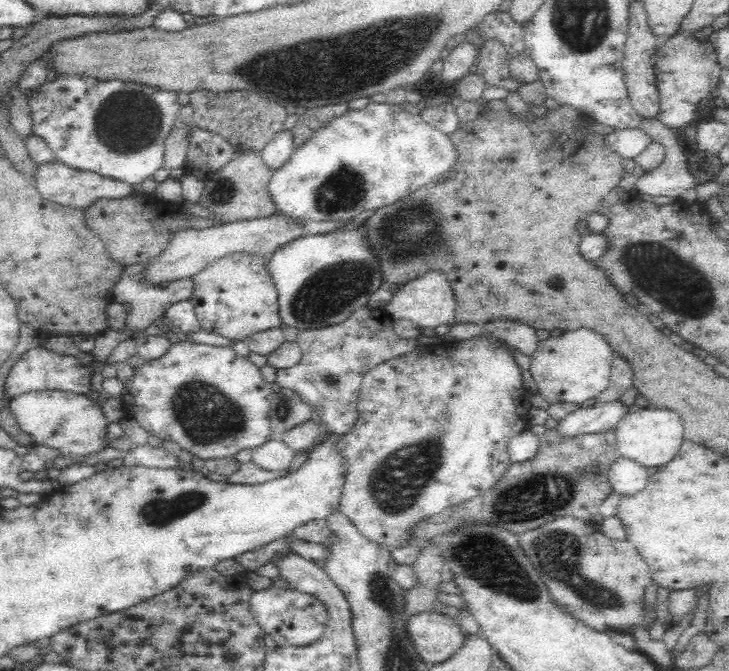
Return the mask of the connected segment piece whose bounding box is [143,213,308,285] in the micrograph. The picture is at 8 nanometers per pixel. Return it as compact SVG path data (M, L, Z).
M274 214L268 216L256 217L250 220L235 220L229 223L219 223L208 225L206 228L199 229L182 229L176 232L174 236L168 241L166 248L143 268L144 275L152 281L152 283L163 284L168 281L178 280L182 278L189 278L192 273L197 273L202 267L208 266L210 262L224 258L231 252L254 252L258 256L271 257L278 248L282 248L284 244L296 240L296 238L303 237L308 232L306 223L303 219L294 220L294 217L284 216L284 214Z

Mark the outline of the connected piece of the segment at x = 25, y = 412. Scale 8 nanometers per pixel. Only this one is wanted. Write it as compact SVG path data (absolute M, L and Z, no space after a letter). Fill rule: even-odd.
M48 389L32 391L11 399L10 411L16 417L20 428L31 436L33 444L56 447L60 449L60 454L64 456L86 459L92 451L97 451L102 447L108 446L108 440L105 440L105 432L108 426L107 420L101 411L101 407L92 395L81 395L73 392Z

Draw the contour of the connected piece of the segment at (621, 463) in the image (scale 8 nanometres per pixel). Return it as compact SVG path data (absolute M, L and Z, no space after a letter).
M617 457L608 474L613 492L622 497L633 496L644 490L650 481L645 466L624 457Z

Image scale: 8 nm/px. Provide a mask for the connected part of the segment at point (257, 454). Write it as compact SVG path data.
M271 438L252 450L251 462L272 473L288 471L296 454L297 451L282 440Z

